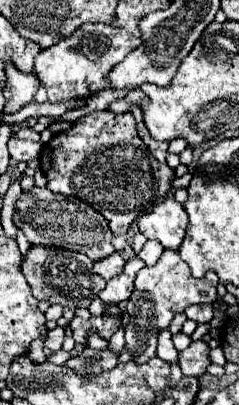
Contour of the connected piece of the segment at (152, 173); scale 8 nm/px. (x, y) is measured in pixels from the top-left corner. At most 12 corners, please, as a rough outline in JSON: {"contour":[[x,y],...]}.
{"contour":[[130,112],[80,116],[42,148],[54,194],[126,234],[174,170]]}

